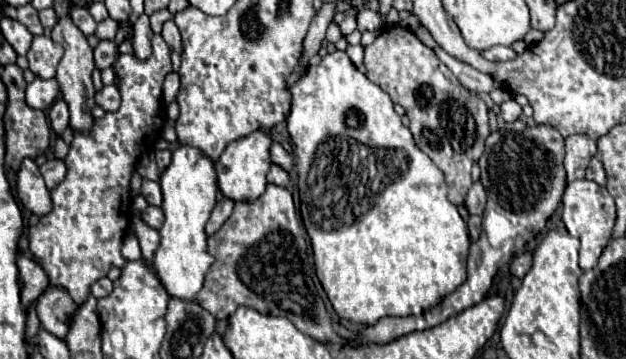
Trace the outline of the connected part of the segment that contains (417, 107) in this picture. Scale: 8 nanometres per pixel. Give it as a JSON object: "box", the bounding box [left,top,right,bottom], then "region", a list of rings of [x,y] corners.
{"box":[365,25,491,205],"region":[[[399,25],[383,29],[377,39],[365,47],[365,67],[367,77],[405,109],[417,147],[445,173],[451,203],[463,205],[473,183],[471,167],[483,155],[485,139],[491,133],[487,105],[453,77],[433,49],[423,45],[413,31]]]}

